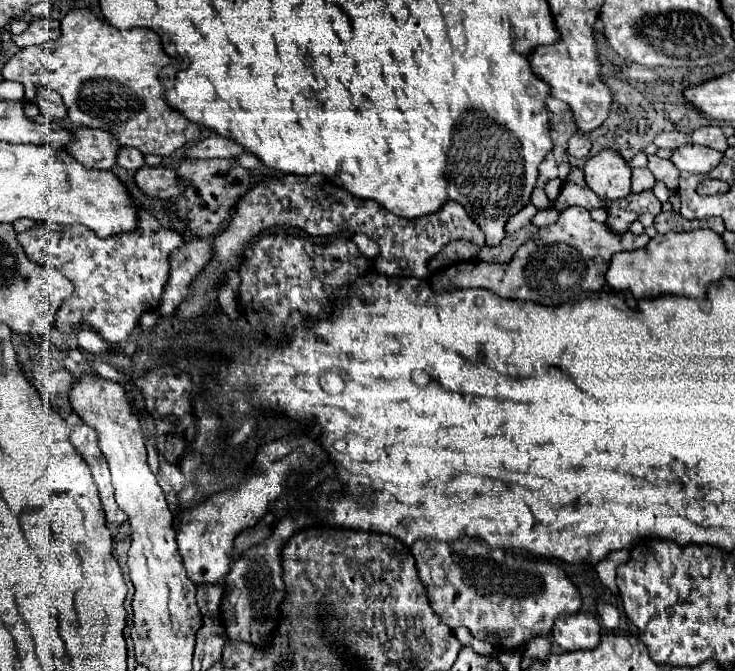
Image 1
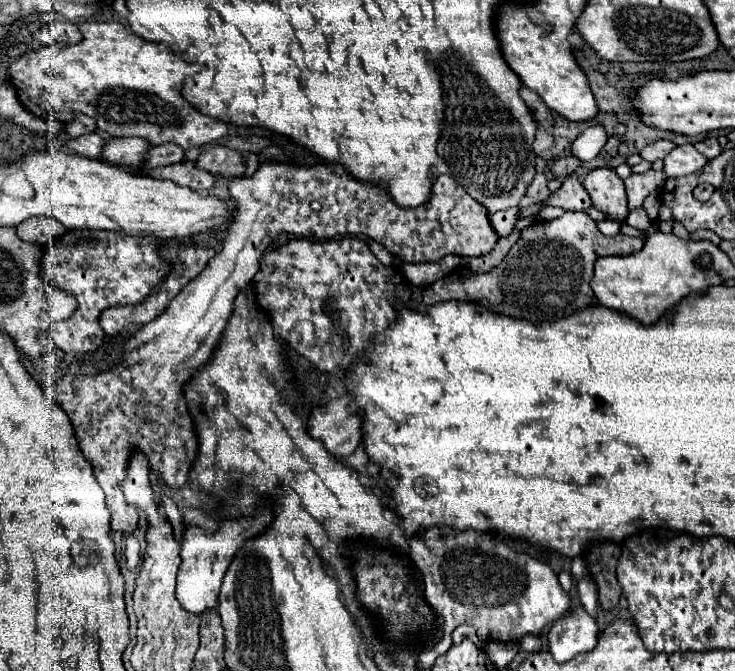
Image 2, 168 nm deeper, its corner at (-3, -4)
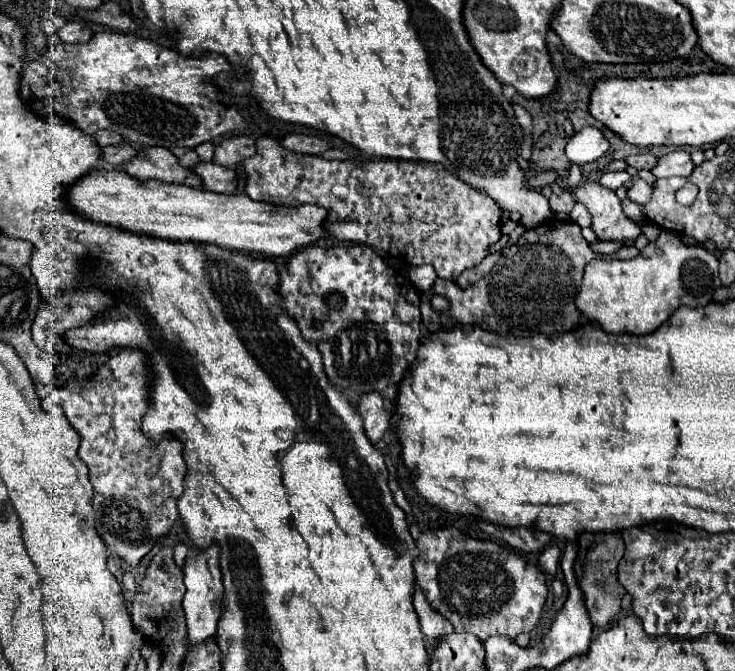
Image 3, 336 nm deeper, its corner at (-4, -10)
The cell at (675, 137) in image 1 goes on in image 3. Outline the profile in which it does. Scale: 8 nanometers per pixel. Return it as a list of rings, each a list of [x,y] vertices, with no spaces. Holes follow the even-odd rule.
[[[645,152],[645,154],[637,154],[637,156],[631,156],[631,158],[625,158],[625,162],[627,162],[629,166],[637,168],[637,170],[641,170],[641,168],[651,170],[651,168],[657,166],[657,160],[659,160],[659,158],[657,158],[653,152]]]

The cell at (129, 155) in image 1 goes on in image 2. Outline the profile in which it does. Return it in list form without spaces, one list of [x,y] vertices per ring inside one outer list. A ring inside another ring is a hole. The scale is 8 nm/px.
[[[162,144],[158,148],[150,148],[146,170],[156,168],[156,166],[168,166],[168,164],[174,164],[174,162],[180,162],[180,160],[184,160],[182,148],[178,148],[176,144]]]

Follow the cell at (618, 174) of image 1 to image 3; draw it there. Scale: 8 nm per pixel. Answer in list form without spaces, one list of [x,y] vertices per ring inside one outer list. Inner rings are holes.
[[[587,182],[577,188],[565,188],[573,198],[587,206],[593,216],[591,228],[599,240],[635,240],[641,226],[623,214],[621,200],[613,190],[599,182]]]

